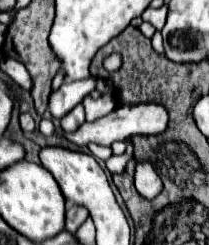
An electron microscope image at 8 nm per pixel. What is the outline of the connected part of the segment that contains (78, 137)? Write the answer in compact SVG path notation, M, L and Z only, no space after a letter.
M141 103L141 105L129 105L129 107L119 107L115 111L111 111L109 115L97 119L97 121L91 121L91 123L83 123L77 131L73 133L65 133L63 131L63 137L79 147L87 147L89 143L97 143L97 145L111 145L115 141L127 141L129 137L133 135L157 135L161 131L165 131L167 127L167 111L157 105L157 103Z

